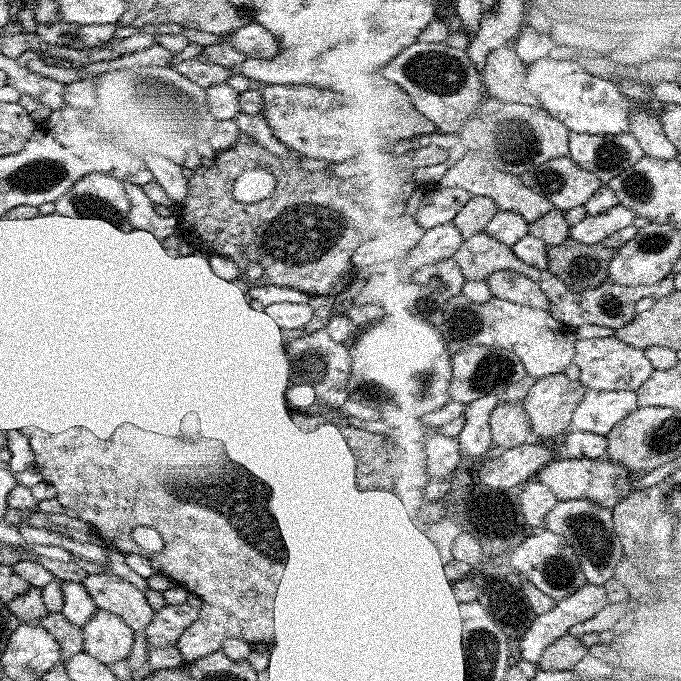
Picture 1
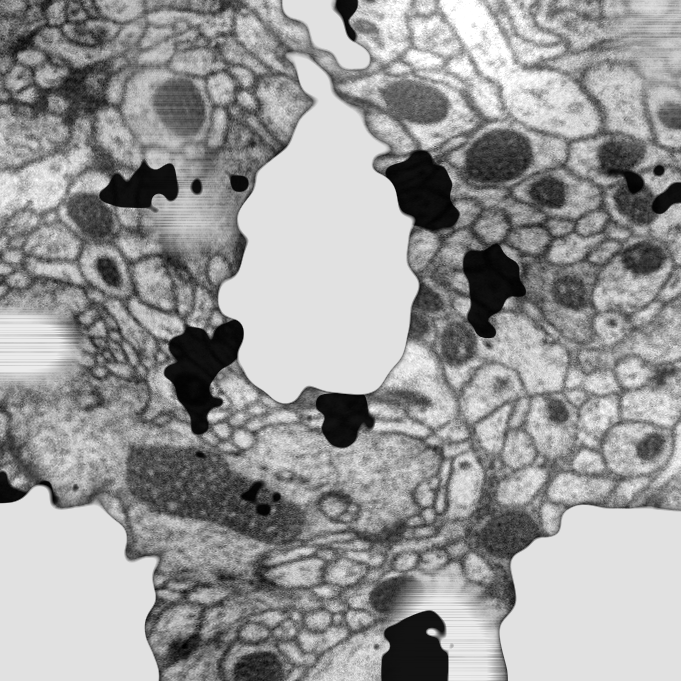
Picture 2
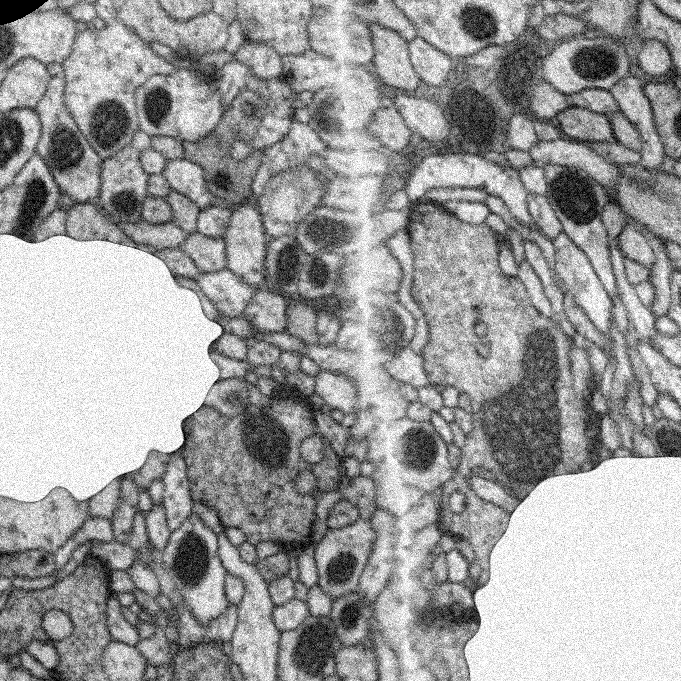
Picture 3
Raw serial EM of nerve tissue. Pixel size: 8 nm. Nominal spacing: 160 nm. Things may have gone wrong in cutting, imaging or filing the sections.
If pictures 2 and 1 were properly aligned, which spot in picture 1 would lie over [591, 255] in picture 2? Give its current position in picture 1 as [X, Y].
[597, 243]

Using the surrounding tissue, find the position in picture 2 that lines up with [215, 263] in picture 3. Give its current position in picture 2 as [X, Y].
[450, 242]

